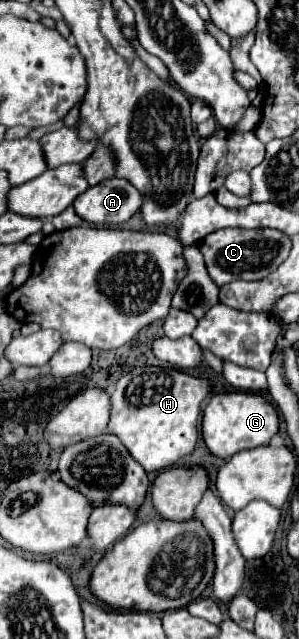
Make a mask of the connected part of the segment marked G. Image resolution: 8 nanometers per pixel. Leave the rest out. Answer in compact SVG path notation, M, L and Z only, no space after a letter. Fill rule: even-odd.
M224 392L212 396L202 416L202 438L210 454L218 458L230 458L240 450L258 448L270 442L278 432L278 412L264 396L248 392Z

